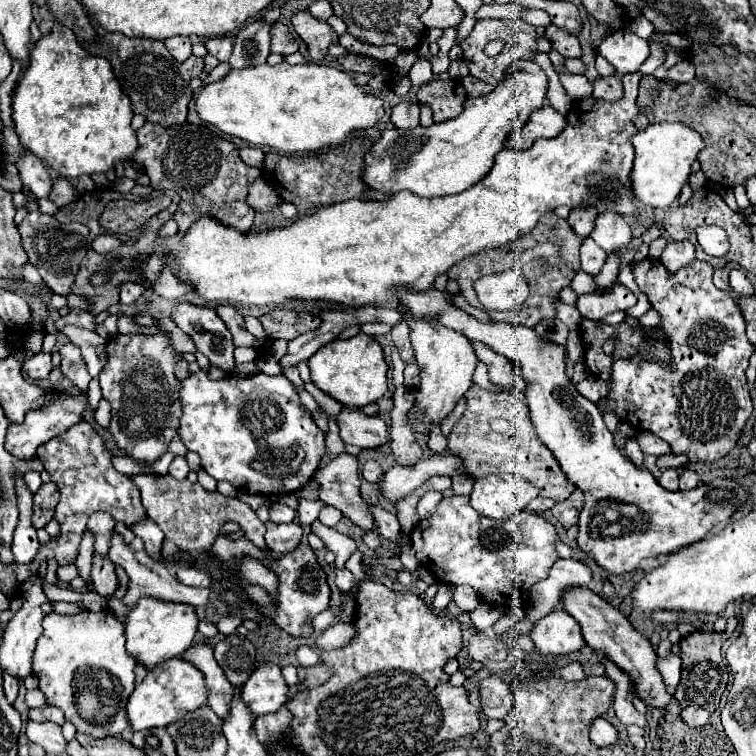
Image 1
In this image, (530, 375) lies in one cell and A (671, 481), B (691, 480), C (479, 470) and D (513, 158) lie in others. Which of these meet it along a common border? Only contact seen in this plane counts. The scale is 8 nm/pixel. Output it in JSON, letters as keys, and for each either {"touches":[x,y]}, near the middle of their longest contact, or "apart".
{"A":{"touches":[664,487]},"B":{"touches":[689,489]},"C":{"touches":[546,445]},"D":{"touches":[423,290]}}

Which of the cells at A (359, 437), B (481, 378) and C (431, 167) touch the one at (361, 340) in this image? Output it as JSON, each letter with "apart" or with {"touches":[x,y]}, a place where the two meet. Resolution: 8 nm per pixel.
{"A":{"touches":[351,407]},"B":"apart","C":"apart"}

